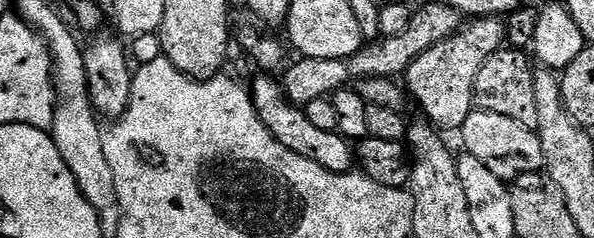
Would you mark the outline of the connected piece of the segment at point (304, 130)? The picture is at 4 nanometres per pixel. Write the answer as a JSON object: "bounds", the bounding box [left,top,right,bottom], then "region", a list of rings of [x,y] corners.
{"bounds":[250,76,354,174],"region":[[[256,76],[250,85],[252,103],[266,128],[278,140],[278,144],[286,144],[290,152],[298,152],[298,156],[306,156],[306,160],[314,160],[314,164],[322,164],[335,174],[346,174],[354,166],[354,150],[349,139],[337,131],[322,131],[317,125],[311,124],[305,111],[294,105],[284,94],[283,85],[272,76]]]}

